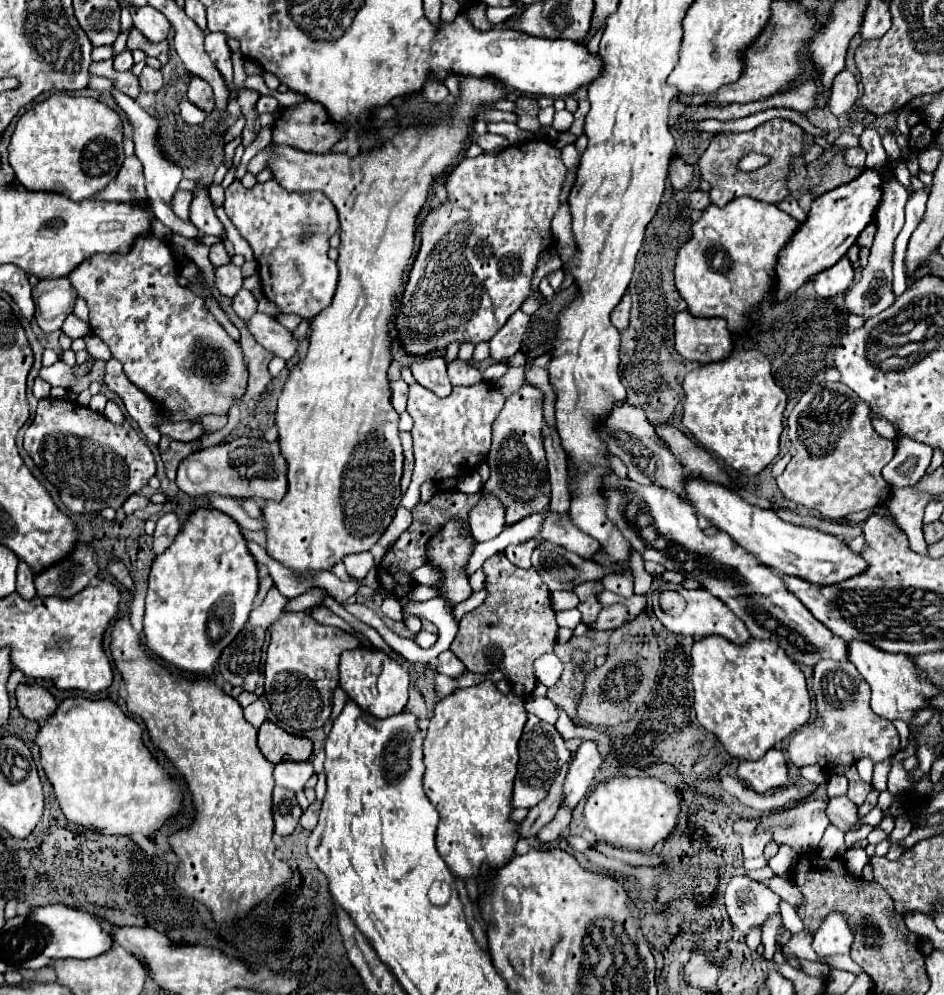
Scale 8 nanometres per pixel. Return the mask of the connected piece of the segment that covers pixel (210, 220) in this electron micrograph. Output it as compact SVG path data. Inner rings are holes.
M199 184L199 190L195 192L193 202L191 202L191 222L199 228L201 234L211 234L211 236L219 236L219 238L223 238L223 234L225 234L223 224L219 222L219 218L213 212L213 206L211 206L211 200L207 194L207 186L203 186L203 184Z

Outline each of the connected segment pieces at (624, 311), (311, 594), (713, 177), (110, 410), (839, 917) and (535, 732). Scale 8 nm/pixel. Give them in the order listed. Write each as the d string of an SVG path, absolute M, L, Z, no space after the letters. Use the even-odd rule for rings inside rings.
M625 294L621 298L621 302L615 306L615 310L611 312L611 322L617 330L625 330L629 324L629 310L631 310L631 296Z
M309 588L305 594L291 598L289 604L287 604L287 608L285 608L285 612L291 612L291 610L293 610L293 612L309 610L309 608L313 608L313 606L323 604L325 598L329 598L327 590L323 590L323 588Z
M787 118L767 120L749 132L715 134L709 142L709 148L699 158L699 172L701 172L703 180L707 180L711 184L711 190L709 190L711 204L725 206L727 202L741 198L741 196L749 196L749 198L755 198L755 200L761 200L767 204L779 204L781 200L785 200L789 196L789 188L787 188L789 166L791 166L793 158L801 156L803 138L805 138L805 130ZM751 152L769 156L769 162L759 170L741 172L737 168L737 164L741 162L743 156L747 156Z
M107 402L107 406L105 406L105 410L103 410L103 414L105 414L105 418L109 418L111 422L115 422L115 424L121 424L123 422L123 412L121 412L121 408L115 404L115 402Z
M829 914L823 926L813 936L813 950L821 960L827 960L829 956L849 952L851 942L853 934L843 914Z
M529 714L527 724L523 728L523 738L519 740L519 766L513 790L513 808L533 808L537 804L537 796L547 796L551 780L559 774L559 768L569 760L569 750L557 728Z

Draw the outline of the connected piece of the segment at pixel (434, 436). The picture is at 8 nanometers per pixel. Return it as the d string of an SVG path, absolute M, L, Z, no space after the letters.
M479 382L473 386L459 386L447 398L435 396L421 384L409 386L407 412L415 420L411 430L415 450L415 472L407 492L401 498L401 506L413 510L419 502L419 488L423 482L447 482L463 478L475 470L489 454L491 426L503 408L503 394L491 382Z

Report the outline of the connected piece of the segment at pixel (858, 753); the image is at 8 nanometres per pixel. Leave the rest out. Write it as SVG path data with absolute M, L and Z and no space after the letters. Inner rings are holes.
M819 662L813 674L813 694L817 718L797 730L789 742L789 758L795 766L801 768L817 764L829 770L839 764L855 764L863 758L869 758L873 760L873 764L879 764L883 760L893 758L901 750L899 732L895 730L893 722L879 718L871 710L871 690L851 662Z

